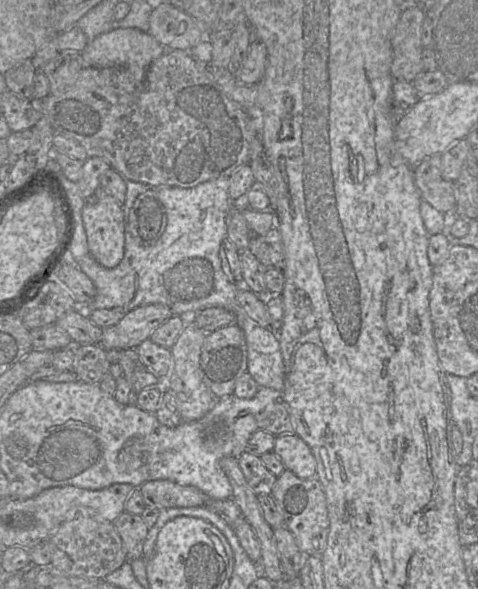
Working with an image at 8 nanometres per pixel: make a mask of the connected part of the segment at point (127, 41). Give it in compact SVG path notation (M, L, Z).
M133 28L112 29L90 40L83 51L82 67L126 67L133 72L138 80L143 80L150 64L161 57L167 48L161 45L148 32Z

